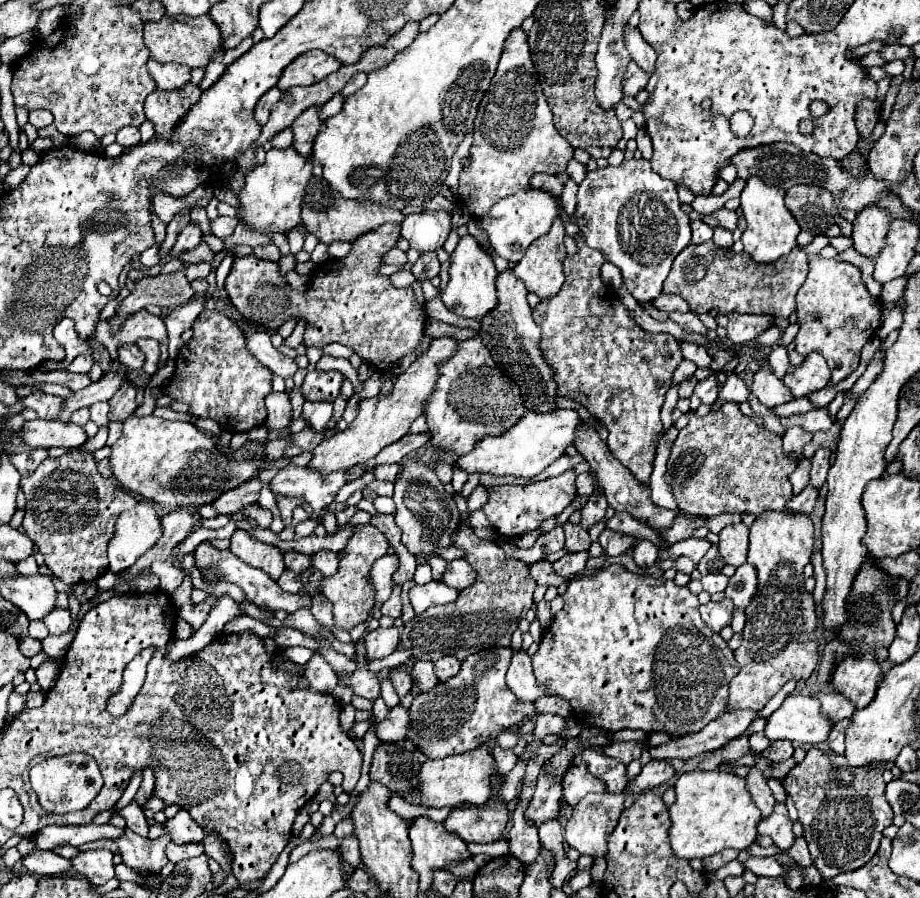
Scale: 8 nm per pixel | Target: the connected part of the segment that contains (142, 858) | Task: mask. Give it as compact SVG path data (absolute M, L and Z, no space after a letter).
M128 829L120 839L114 839L122 853L122 861L138 873L158 873L166 863L166 845L170 843L170 835L162 835L158 839L144 839Z

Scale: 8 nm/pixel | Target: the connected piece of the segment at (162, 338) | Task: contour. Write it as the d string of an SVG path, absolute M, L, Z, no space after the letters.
M140 309L138 313L128 317L128 321L122 325L118 335L110 337L110 329L108 329L106 321L100 321L96 325L96 333L94 333L94 339L104 343L104 347L108 349L112 359L116 359L116 347L120 343L136 343L140 337L152 337L160 344L168 344L167 330L162 317L152 315L146 309Z

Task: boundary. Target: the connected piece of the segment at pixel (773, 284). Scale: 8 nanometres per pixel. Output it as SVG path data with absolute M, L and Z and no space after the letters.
M714 241L700 245L690 243L680 255L676 255L676 263L664 281L664 293L682 295L698 315L716 309L718 315L738 311L786 319L796 309L794 297L806 275L808 257L800 247L794 247L790 255L784 255L774 263L756 263L746 253L732 253L732 249L714 245Z

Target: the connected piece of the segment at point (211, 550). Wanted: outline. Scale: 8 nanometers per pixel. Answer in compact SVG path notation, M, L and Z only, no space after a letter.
M202 541L198 547L196 547L196 551L194 551L194 561L196 561L196 567L200 569L200 571L206 571L208 573L208 577L204 577L204 583L206 585L218 585L220 581L228 581L228 583L234 583L234 585L238 585L242 591L244 591L244 595L248 597L248 601L252 601L252 603L256 603L256 605L264 605L266 609L272 609L272 611L276 611L276 609L284 609L284 611L288 611L288 613L294 613L294 611L298 611L300 607L310 607L310 597L298 597L298 595L294 595L294 593L286 593L286 591L282 591L280 589L280 585L268 575L268 573L264 573L264 571L260 571L260 569L256 569L256 567L248 567L242 559L238 559L232 551L228 551L228 549L216 549L212 543L208 543L208 541Z

